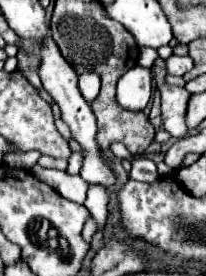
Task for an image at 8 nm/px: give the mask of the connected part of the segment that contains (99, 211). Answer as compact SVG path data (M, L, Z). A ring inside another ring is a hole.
M90 184L88 186L88 198L86 198L86 208L88 212L96 218L98 228L106 224L106 216L108 216L108 194L104 186L98 184Z

